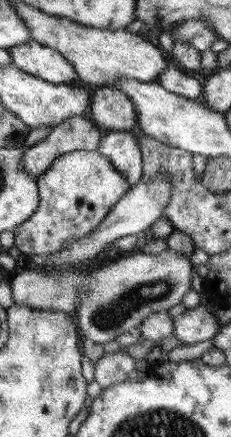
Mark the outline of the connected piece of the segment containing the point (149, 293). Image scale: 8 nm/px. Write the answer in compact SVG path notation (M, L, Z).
M164 249L156 255L122 254L110 265L98 268L88 278L81 308L76 312L81 338L104 345L114 341L117 335L135 332L150 314L169 311L181 304L192 288L195 267L186 254Z

